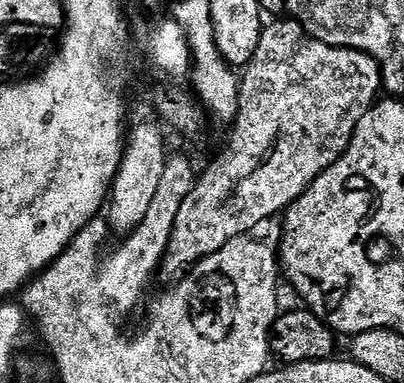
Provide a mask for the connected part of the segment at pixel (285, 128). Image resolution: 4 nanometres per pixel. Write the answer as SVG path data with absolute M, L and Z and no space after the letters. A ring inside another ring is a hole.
M282 19L273 20L276 21L273 25L265 24L261 28L258 47L243 70L243 73L245 72L244 77L242 73L239 78L240 102L238 103L238 115L230 126L232 138L228 141L228 149L222 150L209 163L208 170L201 177L199 174L195 178L190 195L186 195L186 199L182 199L182 207L178 207L178 219L174 219L174 227L167 234L168 246L164 249L164 273L168 277L172 277L171 279L187 274L197 262L217 253L222 247L226 247L226 243L230 239L251 234L255 225L260 225L263 221L270 220L275 213L280 215L287 211L308 190L310 183L314 183L314 179L318 179L318 175L322 175L322 171L330 168L348 150L348 144L352 142L352 136L358 127L358 123L370 112L372 106L377 104L378 97L376 97L376 92L381 92L382 89L382 70L379 63L369 53L363 53L361 49L343 49L342 47L327 45L318 39L310 37L308 32L297 21L291 19L278 20Z

